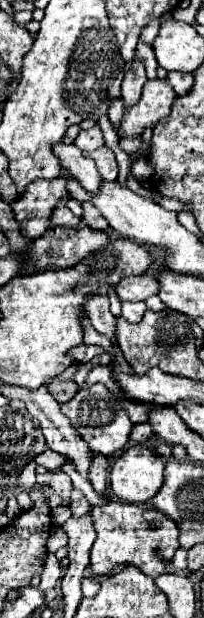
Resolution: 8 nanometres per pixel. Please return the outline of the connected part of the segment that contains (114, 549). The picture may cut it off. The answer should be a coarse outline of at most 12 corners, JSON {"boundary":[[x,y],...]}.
{"boundary":[[94,506],[92,574],[134,566],[156,580],[180,548],[170,516]]}

